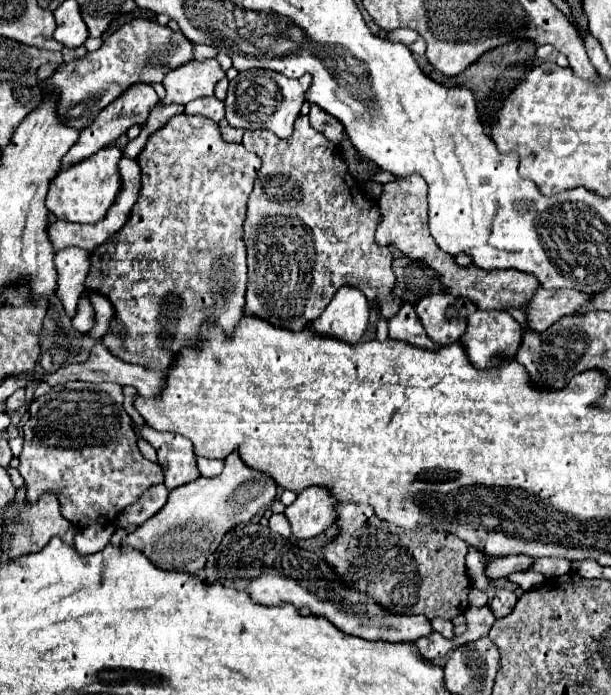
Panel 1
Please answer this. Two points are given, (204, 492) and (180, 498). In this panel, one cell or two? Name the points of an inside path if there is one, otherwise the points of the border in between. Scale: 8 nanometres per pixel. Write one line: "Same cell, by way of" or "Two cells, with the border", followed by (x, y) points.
Same cell, by way of (192, 500)

